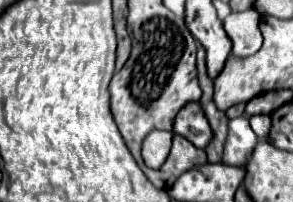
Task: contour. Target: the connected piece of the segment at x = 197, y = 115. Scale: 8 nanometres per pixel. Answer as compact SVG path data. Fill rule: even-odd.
M200 100L186 104L178 112L172 134L180 134L180 136L188 138L196 148L206 148L210 144L214 132L210 128L210 122L206 118L206 112L204 112Z

